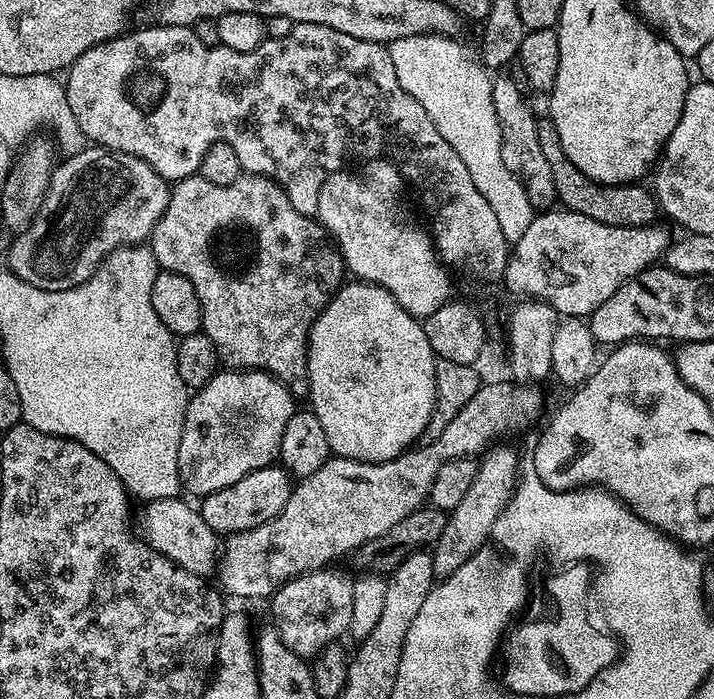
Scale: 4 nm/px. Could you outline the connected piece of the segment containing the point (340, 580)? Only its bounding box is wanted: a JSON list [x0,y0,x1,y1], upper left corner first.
[270,566,354,658]

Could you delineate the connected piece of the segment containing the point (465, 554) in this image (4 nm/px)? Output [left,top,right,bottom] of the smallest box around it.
[431,443,520,578]

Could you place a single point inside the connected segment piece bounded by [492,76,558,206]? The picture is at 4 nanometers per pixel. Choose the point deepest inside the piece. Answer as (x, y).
(521, 151)

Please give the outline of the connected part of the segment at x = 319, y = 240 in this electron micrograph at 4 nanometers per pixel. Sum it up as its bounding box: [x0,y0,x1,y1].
[150,174,346,397]

